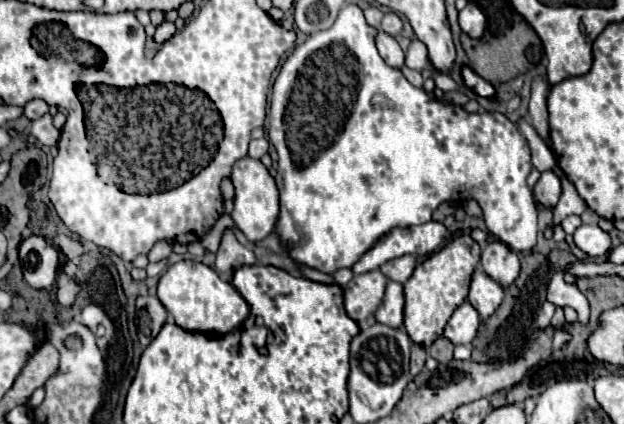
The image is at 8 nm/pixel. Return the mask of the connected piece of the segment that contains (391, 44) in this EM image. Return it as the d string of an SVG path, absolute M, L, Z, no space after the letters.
M379 30L379 34L375 36L375 44L377 44L377 50L379 50L381 58L389 66L393 66L393 68L401 68L403 66L405 54L403 54L403 50L399 48L399 44L397 44L397 40L393 36L389 36L383 30Z

